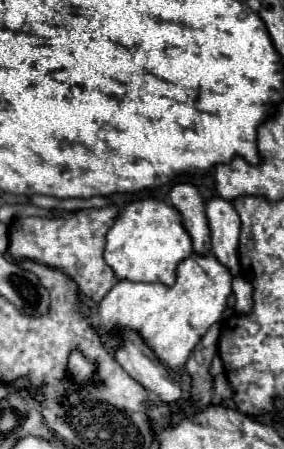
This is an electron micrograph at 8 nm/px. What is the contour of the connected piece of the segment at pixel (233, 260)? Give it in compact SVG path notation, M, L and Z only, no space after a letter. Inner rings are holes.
M215 197L207 203L207 219L211 227L213 249L211 253L217 261L229 269L233 277L239 277L239 257L237 257L237 243L239 243L239 215L233 203Z

